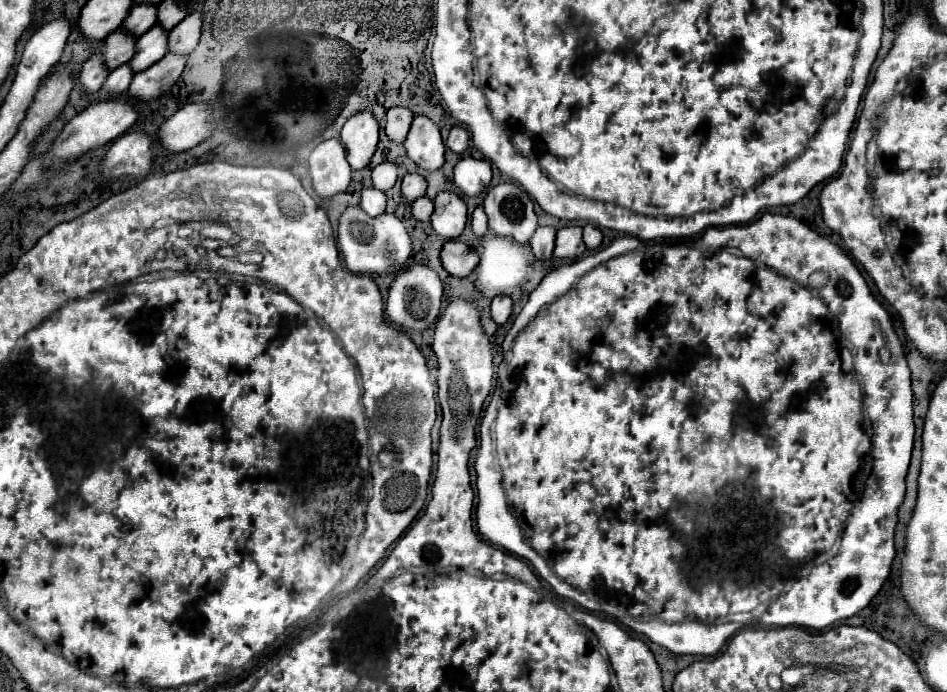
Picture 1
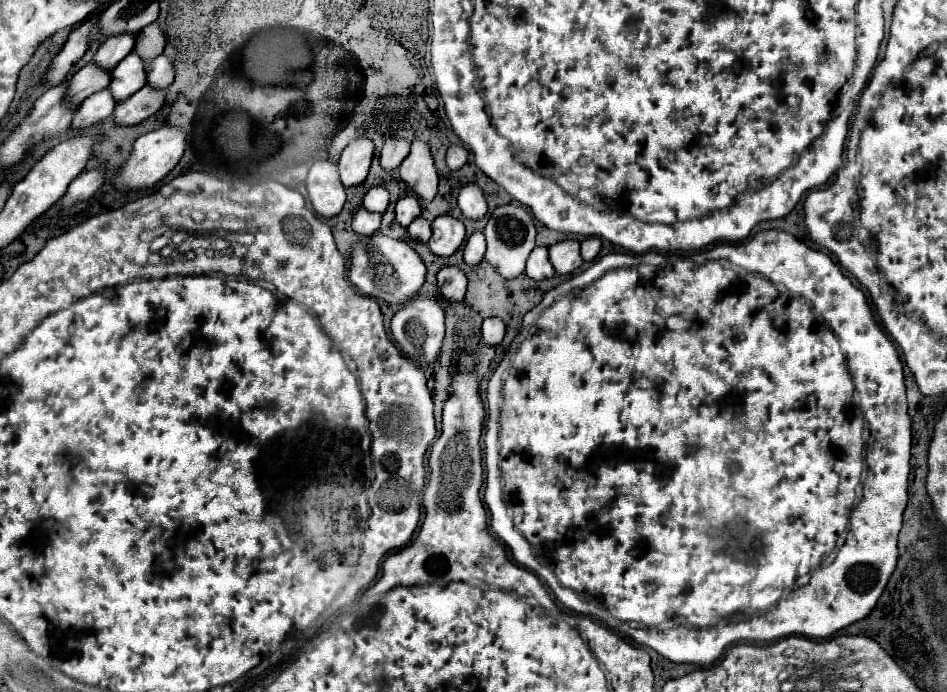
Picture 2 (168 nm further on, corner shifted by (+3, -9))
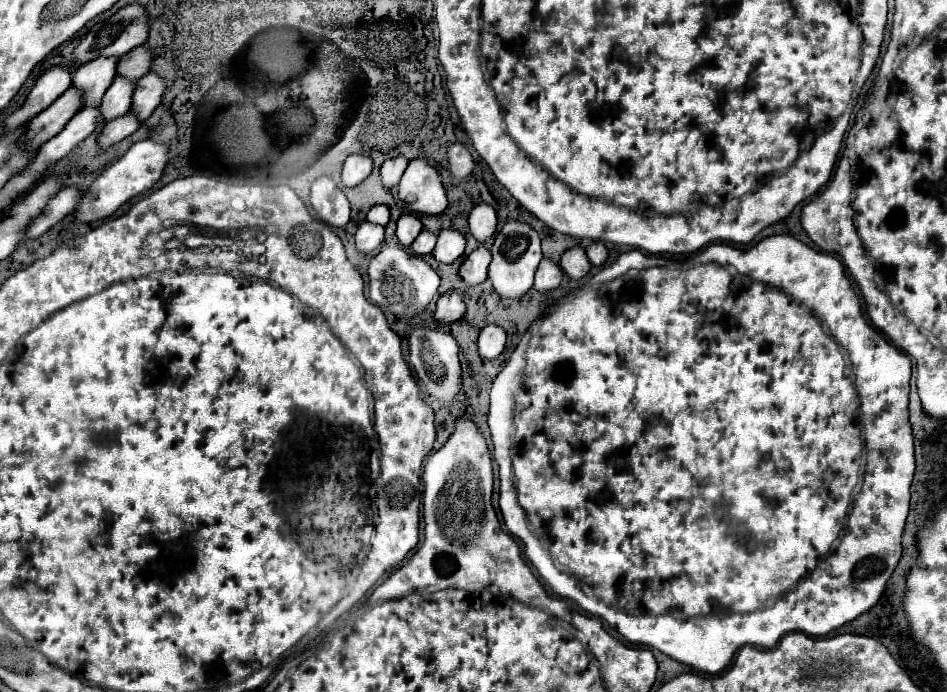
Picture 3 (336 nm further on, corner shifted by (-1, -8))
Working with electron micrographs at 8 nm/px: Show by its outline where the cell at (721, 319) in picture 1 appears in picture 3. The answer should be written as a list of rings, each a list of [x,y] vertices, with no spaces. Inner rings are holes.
[[[777,234],[777,236],[769,236],[769,238],[765,238],[765,240],[761,240],[761,242],[757,242],[757,244],[753,244],[753,246],[749,246],[749,248],[735,248],[735,246],[727,246],[727,244],[725,244],[725,243],[713,243],[713,244],[711,244],[711,246],[707,246],[707,248],[705,248],[705,250],[701,250],[701,252],[697,252],[697,253],[696,253],[696,254],[693,254],[693,255],[692,255],[692,256],[691,256],[691,257],[690,257],[690,258],[689,258],[689,259],[690,259],[690,260],[689,260],[689,263],[691,263],[691,265],[696,265],[696,264],[701,264],[701,266],[691,266],[691,268],[679,268],[679,270],[677,270],[677,268],[659,268],[659,266],[655,266],[655,268],[647,268],[647,264],[667,264],[667,260],[663,260],[663,258],[661,258],[661,256],[651,256],[651,254],[645,254],[645,252],[639,252],[639,250],[629,250],[629,252],[625,252],[625,254],[621,254],[621,256],[619,256],[619,258],[617,258],[617,260],[613,260],[613,262],[611,262],[611,264],[607,264],[607,266],[603,266],[603,268],[601,268],[601,270],[599,270],[599,272],[597,272],[597,274],[595,274],[595,276],[593,276],[593,278],[591,278],[591,284],[601,284],[601,286],[597,286],[597,288],[591,288],[591,290],[585,290],[585,292],[581,292],[581,294],[577,294],[577,296],[573,296],[573,298],[569,298],[569,300],[565,300],[565,302],[563,302],[563,304],[559,304],[559,306],[555,306],[555,310],[553,310],[553,312],[551,312],[551,314],[547,314],[547,316],[542,316],[542,317],[539,317],[539,318],[538,318],[538,319],[536,319],[536,320],[535,320],[535,321],[534,321],[534,322],[533,322],[533,323],[532,323],[532,324],[531,324],[531,326],[530,326],[530,327],[529,327],[529,329],[528,329],[528,330],[527,330],[527,332],[526,332],[526,333],[525,333],[525,334],[524,334],[524,336],[523,336],[523,337],[522,337],[522,339],[521,339],[521,341],[520,341],[520,343],[519,343],[519,344],[518,344],[518,346],[517,346],[517,347],[516,347],[516,349],[515,349],[515,350],[514,350],[514,351],[513,351],[513,353],[512,353],[512,355],[511,355],[511,357],[510,357],[510,359],[509,359],[509,360],[508,360],[508,361],[507,361],[507,362],[506,362],[506,364],[505,364],[505,366],[504,366],[504,368],[503,368],[503,369],[502,369],[502,370],[501,370],[501,372],[499,372],[499,374],[497,374],[497,378],[495,378],[495,379],[494,379],[494,380],[493,380],[493,385],[492,385],[492,388],[491,388],[491,392],[490,392],[490,407],[489,407],[489,428],[490,428],[490,432],[491,432],[491,438],[493,438],[493,456],[495,456],[495,460],[497,460],[497,464],[499,464],[499,480],[501,480],[501,486],[499,486],[499,508],[501,508],[501,514],[503,514],[503,522],[505,522],[505,526],[507,526],[507,530],[509,530],[509,534],[511,534],[511,536],[515,536],[515,538],[517,538],[517,540],[519,540],[519,542],[521,542],[521,544],[523,544],[523,546],[525,546],[525,556],[527,556],[527,560],[529,560],[529,562],[531,562],[531,564],[533,564],[533,566],[535,566],[535,570],[537,570],[537,572],[539,572],[539,576],[541,576],[541,578],[543,578],[543,580],[545,580],[545,582],[547,582],[547,586],[549,586],[549,588],[551,588],[551,590],[553,590],[553,592],[555,592],[555,594],[557,594],[557,596],[561,596],[561,598],[567,598],[567,600],[573,600],[573,602],[575,602],[575,604],[577,604],[577,606],[579,606],[579,608],[581,608],[581,610],[585,610],[585,612],[587,612],[587,614],[591,614],[591,616],[597,616],[597,618],[603,618],[603,620],[605,620],[605,622],[607,622],[607,624],[609,624],[609,626],[611,626],[611,628],[615,628],[615,630],[618,630],[618,632],[619,632],[619,634],[621,634],[621,636],[623,636],[623,638],[625,638],[625,640],[627,640],[627,642],[631,642],[631,644],[643,644],[643,646],[651,646],[651,648],[657,648],[657,650],[661,650],[661,652],[663,652],[663,654],[667,654],[667,656],[671,656],[671,658],[673,658],[673,660],[677,660],[677,662],[681,662],[681,664],[687,664],[687,666],[691,666],[691,668],[695,668],[695,670],[699,670],[699,672],[707,672],[707,674],[717,674],[717,672],[721,672],[721,670],[723,670],[723,668],[725,668],[725,666],[727,666],[727,664],[729,664],[729,662],[731,662],[731,658],[733,658],[733,660],[735,660],[735,656],[737,656],[737,650],[739,650],[739,648],[743,648],[743,647],[741,647],[741,646],[757,646],[757,648],[761,648],[761,650],[771,650],[771,648],[777,648],[777,646],[779,646],[779,644],[781,644],[781,636],[787,636],[787,634],[791,634],[791,632],[803,632],[803,634],[807,634],[807,636],[809,636],[809,638],[827,638],[827,637],[824,637],[824,636],[827,636],[827,634],[829,634],[829,632],[833,632],[833,630],[837,630],[837,628],[841,628],[841,626],[843,626],[843,624],[847,624],[847,622],[851,622],[851,620],[855,620],[855,618],[857,618],[857,616],[861,616],[861,614],[863,614],[863,612],[867,612],[867,610],[871,610],[871,608],[873,608],[873,606],[875,606],[875,604],[877,604],[877,602],[879,602],[879,598],[881,598],[881,596],[883,596],[883,592],[885,592],[885,584],[887,584],[887,580],[889,580],[889,578],[891,578],[891,574],[893,574],[893,570],[895,570],[895,566],[897,566],[897,562],[899,562],[899,558],[901,558],[901,536],[903,536],[903,526],[905,526],[905,520],[907,520],[907,514],[909,514],[909,486],[911,486],[911,480],[913,480],[913,472],[915,472],[915,458],[913,458],[913,432],[911,432],[911,422],[909,422],[909,410],[907,410],[907,406],[909,406],[909,380],[911,380],[911,360],[909,360],[909,356],[907,356],[907,354],[905,354],[905,352],[899,352],[899,350],[897,350],[897,348],[895,348],[895,346],[893,346],[893,344],[891,344],[891,342],[889,342],[889,340],[887,340],[887,338],[885,338],[885,336],[883,336],[883,334],[881,334],[881,332],[879,332],[879,330],[875,330],[875,328],[873,328],[873,326],[869,326],[869,324],[867,324],[867,322],[865,322],[865,318],[863,318],[863,314],[861,314],[861,304],[859,304],[859,298],[857,298],[857,294],[855,294],[855,290],[853,290],[853,284],[851,284],[851,280],[849,280],[849,278],[847,278],[847,274],[845,274],[845,266],[843,266],[843,264],[841,264],[841,260],[839,260],[839,258],[835,258],[835,256],[831,256],[831,254],[825,254],[825,252],[817,252],[817,250],[813,250],[813,248],[809,248],[809,246],[805,246],[805,244],[803,244],[803,242],[799,242],[799,240],[797,240],[797,238],[793,238],[793,236],[789,236],[789,234]],[[705,262],[715,262],[715,264],[705,264]],[[719,264],[731,264],[731,266],[735,266],[735,270],[737,270],[737,272],[739,272],[739,274],[743,274],[743,275],[747,275],[747,276],[750,276],[750,277],[751,277],[751,278],[745,278],[745,276],[735,276],[735,274],[731,274],[731,272],[729,272],[729,270],[727,270],[727,268],[723,268],[723,266],[719,266]],[[631,268],[645,268],[645,270],[639,270],[639,272],[637,272],[637,270],[633,270],[633,272],[629,272],[629,274],[626,274],[626,273],[627,273],[627,270],[631,270]],[[623,275],[625,275],[625,276],[623,276]],[[617,277],[619,277],[619,278],[617,278]],[[613,279],[615,279],[615,280],[613,280]],[[753,279],[754,279],[754,280],[753,280]],[[607,281],[609,281],[609,282],[607,282]],[[757,281],[760,281],[760,282],[757,282]],[[763,282],[765,282],[765,284],[763,284]],[[775,286],[777,286],[777,288],[775,288]],[[637,288],[639,288],[639,290],[637,290]],[[779,288],[783,288],[783,290],[779,290]],[[785,292],[791,292],[791,296],[795,296],[795,298],[797,298],[797,300],[803,300],[803,304],[801,304],[801,302],[797,302],[797,300],[795,300],[795,298],[791,298],[791,296],[789,296],[789,294],[785,294]],[[805,304],[807,304],[807,306],[805,306]],[[809,308],[811,308],[811,310],[813,310],[813,312],[815,312],[815,316],[819,316],[819,320],[820,320],[820,321],[823,321],[823,322],[819,322],[819,320],[817,320],[817,318],[815,318],[815,316],[813,316],[813,312],[811,312],[811,310],[809,310]],[[821,325],[822,325],[822,326],[821,326]],[[823,329],[824,329],[824,330],[823,330]],[[837,342],[838,342],[838,343],[839,343],[839,344],[837,344]],[[850,357],[851,357],[851,361],[850,361]],[[852,364],[853,364],[853,365],[852,365]],[[855,390],[856,390],[856,392],[855,392]],[[857,397],[858,397],[858,400],[860,400],[860,412],[861,412],[861,413],[860,413],[860,415],[859,415],[859,417],[858,417],[858,420],[857,420],[857,410],[859,410],[859,406],[857,406]],[[857,422],[858,422],[858,426],[857,426]],[[859,428],[860,428],[860,430],[861,430],[861,431],[860,431],[860,432],[859,432]],[[861,438],[862,438],[862,440],[863,440],[863,445],[864,445],[864,452],[865,452],[865,454],[867,454],[867,470],[865,470],[865,480],[863,480],[863,486],[861,486],[861,490],[859,490],[859,492],[858,492],[858,494],[857,494],[857,495],[856,495],[856,496],[855,496],[855,497],[854,497],[854,499],[853,499],[853,501],[852,501],[852,503],[851,503],[851,492],[853,492],[853,488],[855,488],[855,486],[857,486],[857,472],[859,472],[859,458],[861,458]],[[515,444],[519,444],[519,446],[521,446],[521,448],[519,448],[519,452],[517,452],[517,454],[513,454],[513,448],[515,448]],[[665,456],[673,456],[673,460],[675,460],[675,464],[677,464],[677,466],[675,466],[675,468],[673,468],[673,466],[667,466],[667,464],[665,464],[665,462],[663,462],[663,460],[665,460]],[[895,478],[897,478],[897,480],[895,480]],[[513,482],[515,482],[515,484],[513,484]],[[893,482],[895,482],[895,486],[893,486]],[[891,488],[893,488],[893,490],[891,490]],[[849,504],[851,504],[851,508],[850,508],[850,512],[849,512]],[[523,510],[525,510],[525,514],[527,514],[527,516],[523,516]],[[847,514],[848,514],[848,528],[846,528],[846,530],[845,530],[845,532],[844,532],[844,536],[843,536],[843,538],[841,538],[841,544],[839,544],[839,546],[837,546],[837,548],[835,548],[835,552],[831,552],[831,546],[833,546],[833,542],[835,542],[835,540],[837,540],[837,536],[839,536],[839,532],[841,532],[841,530],[843,530],[843,526],[845,526],[845,520],[847,520],[847,518],[845,518],[845,516],[847,516]],[[527,518],[529,518],[529,522],[531,522],[531,524],[533,524],[533,528],[535,528],[535,532],[541,532],[541,534],[547,534],[547,538],[549,538],[549,548],[547,548],[547,550],[549,550],[549,552],[551,552],[551,556],[553,556],[553,558],[555,558],[555,560],[557,560],[557,562],[559,562],[559,564],[561,564],[561,566],[563,566],[563,570],[565,570],[565,572],[567,572],[567,574],[565,574],[565,572],[561,572],[561,570],[559,570],[559,568],[555,568],[555,564],[553,564],[553,560],[551,560],[551,556],[549,556],[549,554],[547,554],[547,552],[545,552],[545,550],[543,550],[543,548],[541,548],[541,542],[539,542],[539,540],[537,540],[537,536],[535,536],[535,534],[533,534],[533,532],[531,532],[531,528],[529,528],[529,524],[527,524]],[[829,552],[831,552],[831,556],[825,556],[825,554],[829,554]],[[824,559],[827,559],[827,560],[824,560]],[[820,560],[821,560],[821,562],[819,562],[819,561],[820,561]],[[818,563],[819,563],[819,568],[816,568],[816,566],[817,566],[817,564],[818,564]],[[814,569],[815,569],[815,572],[812,572],[812,571],[813,571],[813,570],[814,570]],[[810,574],[811,574],[811,576],[808,576],[808,575],[810,575]],[[806,577],[807,577],[807,580],[803,580],[803,579],[805,579],[805,578],[806,578]],[[801,580],[803,580],[803,582],[801,582]],[[577,582],[579,582],[579,584],[577,584]],[[798,582],[799,582],[799,583],[800,583],[800,582],[801,582],[801,584],[799,584],[799,583],[798,583]],[[797,583],[798,583],[798,584],[797,584]],[[795,584],[797,584],[797,587],[795,587],[795,586],[796,586],[796,585],[795,585]],[[589,586],[591,586],[591,588],[589,588]],[[785,592],[787,592],[787,594],[785,594]],[[585,594],[587,594],[587,596],[585,596]],[[781,594],[783,594],[783,596],[781,596]],[[779,596],[781,596],[781,598],[779,598]],[[597,598],[599,598],[599,600],[597,600]],[[778,598],[779,598],[779,599],[778,599]],[[775,599],[776,599],[776,600],[775,600]],[[777,599],[778,599],[778,600],[777,600]],[[601,600],[603,600],[603,602],[605,602],[605,604],[603,604],[603,602],[601,602]],[[770,600],[771,600],[771,601],[770,601]],[[775,601],[776,601],[776,602],[775,602]],[[765,602],[766,602],[766,603],[765,603]],[[761,606],[763,606],[763,608],[761,608]],[[613,608],[617,608],[617,610],[613,610]],[[619,610],[623,610],[623,612],[619,612]],[[753,610],[755,610],[755,612],[753,612]],[[627,612],[629,612],[629,614],[627,614]],[[808,634],[811,634],[811,636],[810,636],[810,635],[808,635]],[[814,636],[822,636],[822,637],[814,637]],[[779,640],[780,640],[780,641],[779,641]],[[735,652],[736,652],[736,654],[735,654]],[[733,654],[735,654],[735,656],[734,656],[734,657],[733,657]]]

